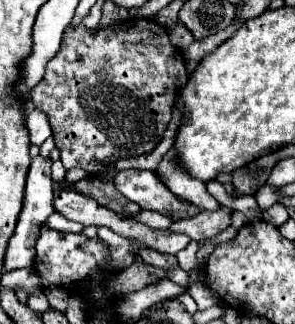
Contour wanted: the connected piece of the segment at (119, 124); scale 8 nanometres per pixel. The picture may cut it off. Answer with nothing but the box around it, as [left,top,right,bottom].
[31,19,187,177]

